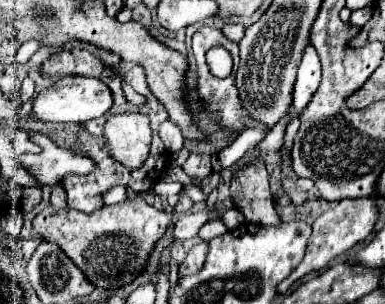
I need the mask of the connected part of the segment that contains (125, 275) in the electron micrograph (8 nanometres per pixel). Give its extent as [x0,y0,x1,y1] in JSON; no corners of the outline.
[34,197,193,288]

